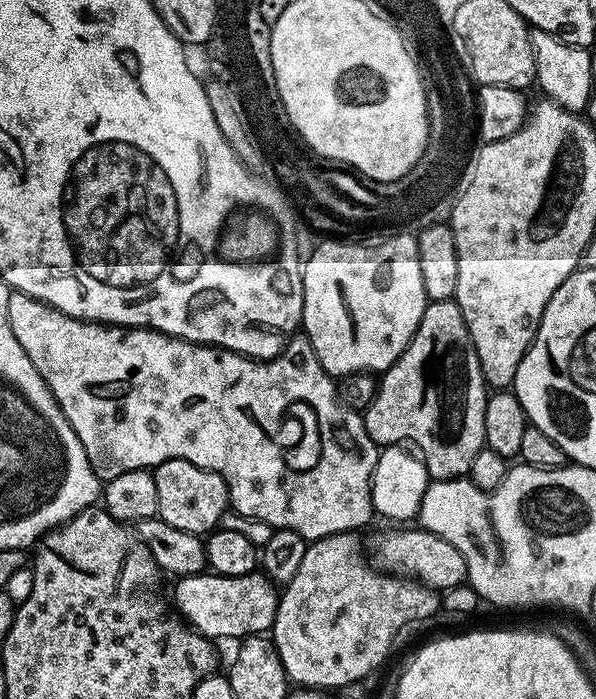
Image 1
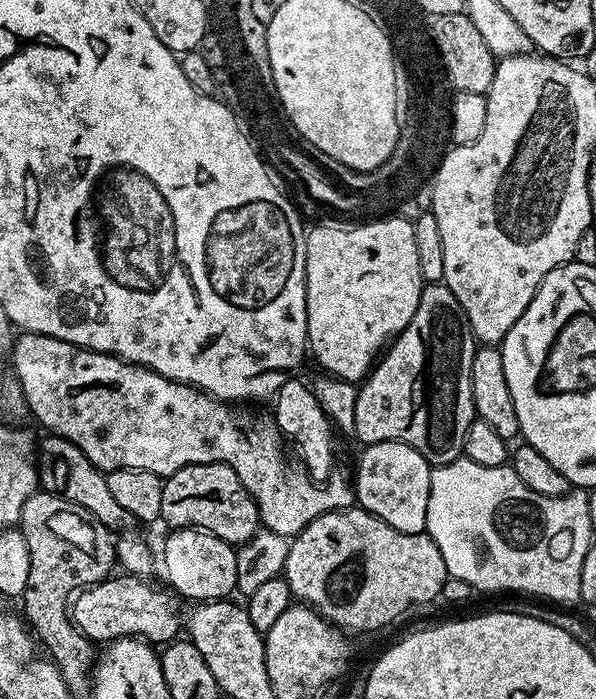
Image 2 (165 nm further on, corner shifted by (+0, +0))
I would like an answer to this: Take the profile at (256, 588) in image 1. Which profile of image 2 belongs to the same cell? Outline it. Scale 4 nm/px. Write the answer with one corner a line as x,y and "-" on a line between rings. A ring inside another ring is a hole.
113,574
99,584
77,591
70,604
72,623
93,642
139,638
164,646
176,640
182,632
182,616
176,613
176,604
171,600
169,589
155,588
152,582
142,576

